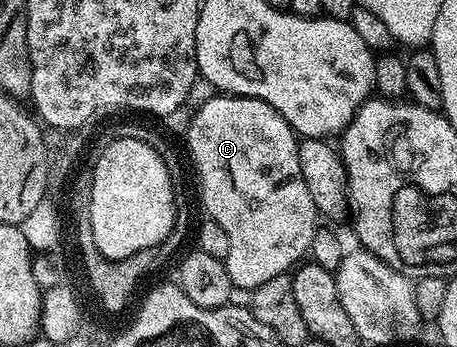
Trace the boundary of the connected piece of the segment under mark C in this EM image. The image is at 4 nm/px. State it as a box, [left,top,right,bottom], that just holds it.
[186,97,320,292]

